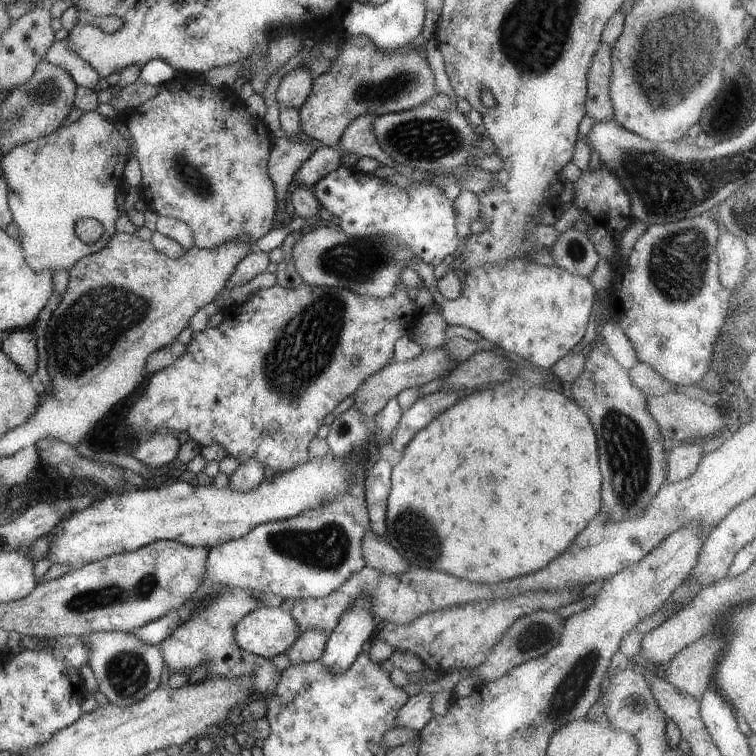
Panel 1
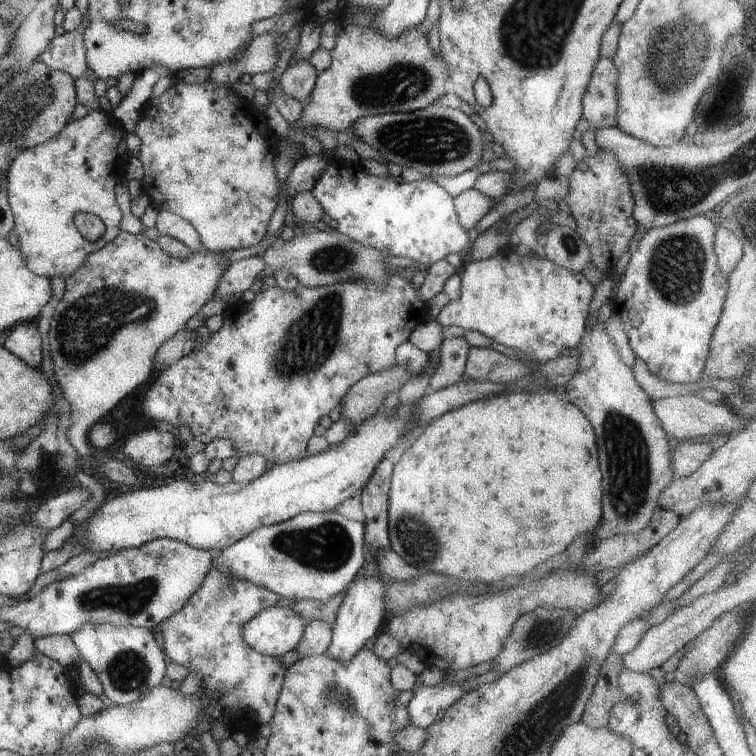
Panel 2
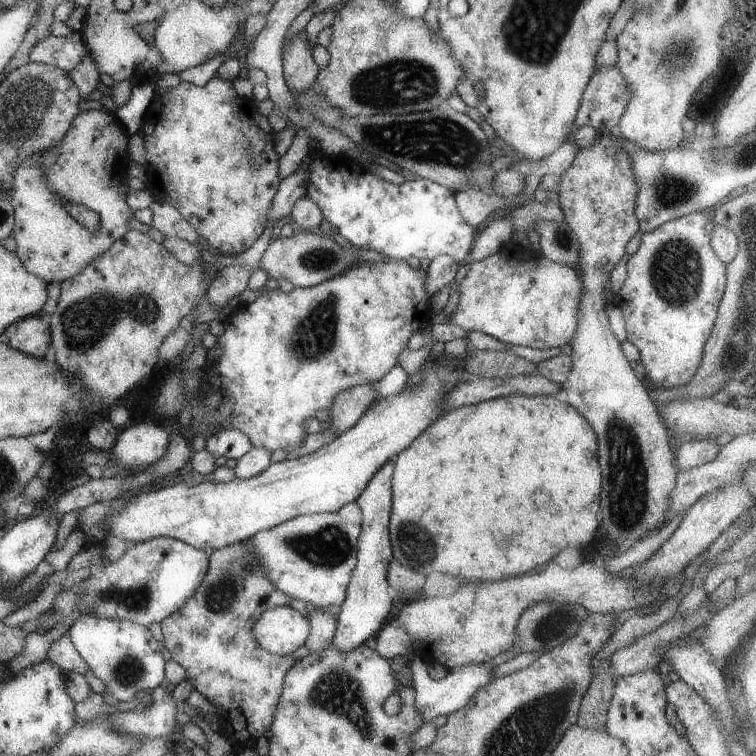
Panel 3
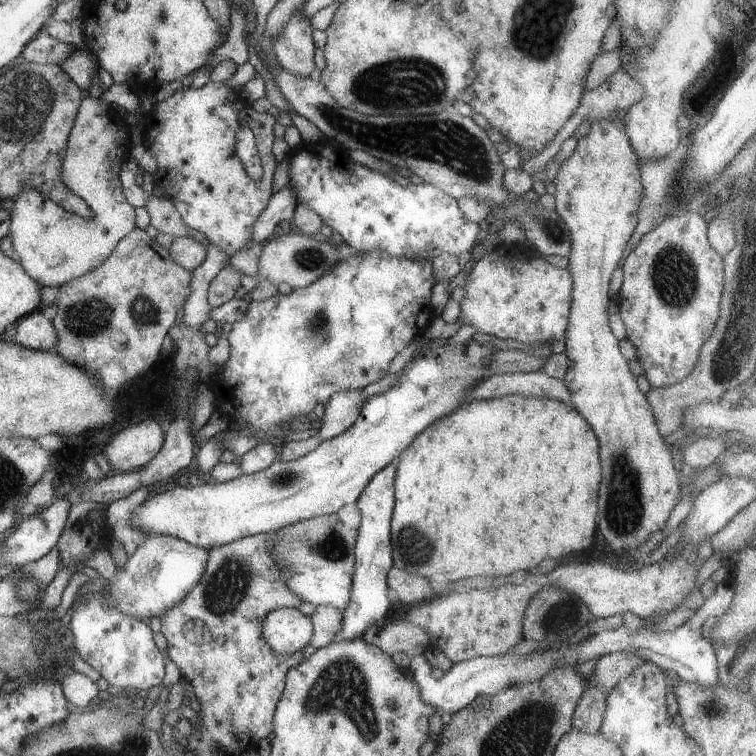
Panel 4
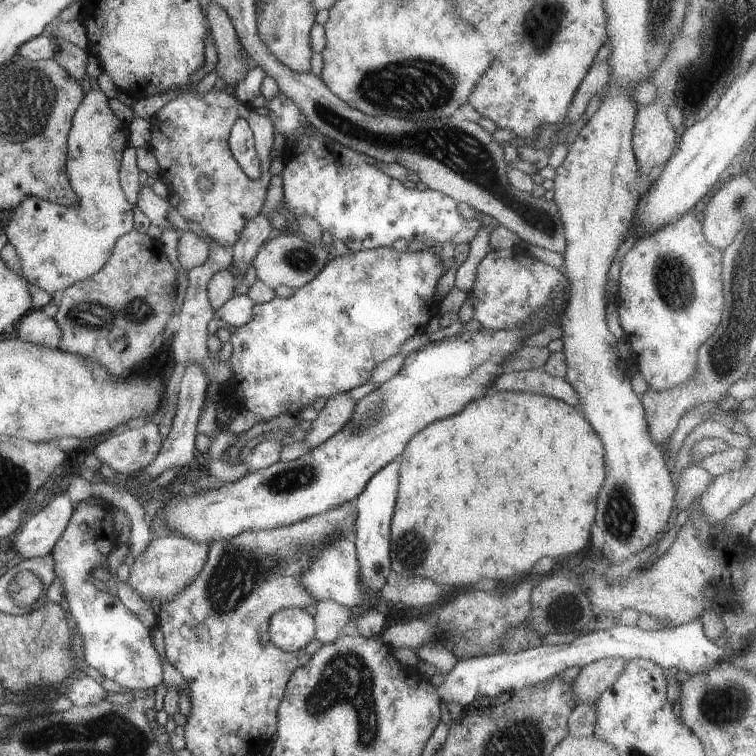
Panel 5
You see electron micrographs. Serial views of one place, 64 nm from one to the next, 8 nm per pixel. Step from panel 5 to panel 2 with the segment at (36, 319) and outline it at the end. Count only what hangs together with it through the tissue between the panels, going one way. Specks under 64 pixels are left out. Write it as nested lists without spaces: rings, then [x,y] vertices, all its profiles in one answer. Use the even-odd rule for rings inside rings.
[[[34,321],[17,323],[12,327],[3,348],[26,362],[39,367],[41,362],[41,336]]]

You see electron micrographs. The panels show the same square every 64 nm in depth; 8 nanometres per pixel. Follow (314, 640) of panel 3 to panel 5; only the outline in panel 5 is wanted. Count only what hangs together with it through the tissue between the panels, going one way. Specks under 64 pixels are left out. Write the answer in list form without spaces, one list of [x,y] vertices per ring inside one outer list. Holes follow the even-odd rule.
[[[331,600],[316,602],[315,609],[312,617],[315,626],[313,638],[323,646],[341,635],[341,629],[350,620],[350,609]]]

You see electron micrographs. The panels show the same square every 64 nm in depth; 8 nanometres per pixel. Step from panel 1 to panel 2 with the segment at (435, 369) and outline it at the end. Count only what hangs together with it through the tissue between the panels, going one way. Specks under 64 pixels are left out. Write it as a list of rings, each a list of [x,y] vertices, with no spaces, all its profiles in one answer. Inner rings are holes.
[[[395,364],[391,369],[360,378],[340,398],[340,419],[358,425],[377,413],[385,395],[396,391],[412,376]]]

